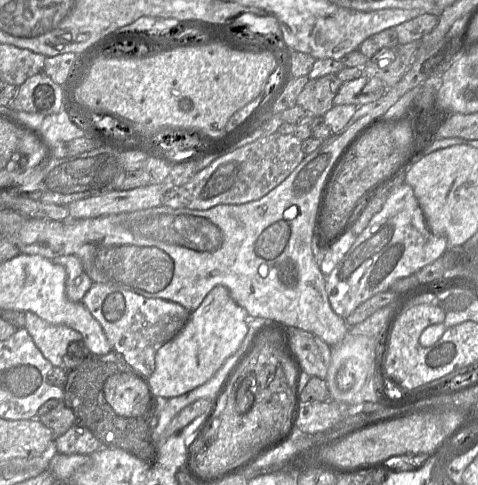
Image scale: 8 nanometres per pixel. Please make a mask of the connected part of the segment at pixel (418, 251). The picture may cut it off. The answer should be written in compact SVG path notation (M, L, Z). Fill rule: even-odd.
M406 182L388 195L381 210L374 214L351 248L326 276L325 287L333 311L348 317L361 303L390 289L400 278L410 276L439 259L447 251L447 240L433 234Z

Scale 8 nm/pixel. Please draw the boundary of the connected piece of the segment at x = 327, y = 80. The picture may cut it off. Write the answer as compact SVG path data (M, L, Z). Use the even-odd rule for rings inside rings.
M335 74L309 80L297 97L296 103L309 115L323 117L334 106L333 99L341 84Z

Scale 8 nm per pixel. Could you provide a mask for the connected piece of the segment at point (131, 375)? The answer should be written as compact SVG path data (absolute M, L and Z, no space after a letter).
M113 349L104 355L90 353L78 358L82 361L67 373L62 404L73 412L77 423L90 430L106 447L128 451L151 465L156 458L156 446L152 440L148 410L155 397L149 389L147 380L135 373L123 355Z

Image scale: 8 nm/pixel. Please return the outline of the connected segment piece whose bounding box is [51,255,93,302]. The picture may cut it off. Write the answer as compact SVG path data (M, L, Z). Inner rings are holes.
M62 255L51 261L63 266L66 270L65 293L67 298L72 302L81 302L93 281L84 271L80 259L74 255Z

